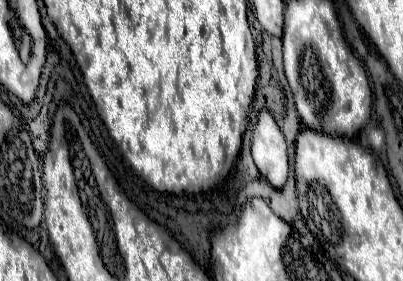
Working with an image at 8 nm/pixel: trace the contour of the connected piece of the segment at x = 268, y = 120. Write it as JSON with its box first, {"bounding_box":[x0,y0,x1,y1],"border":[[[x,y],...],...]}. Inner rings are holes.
{"bounding_box":[251,110,289,188],"border":[[[261,110],[259,122],[253,130],[251,154],[255,166],[259,168],[261,176],[273,186],[283,188],[289,176],[289,162],[287,162],[287,144],[285,136],[275,124],[273,116],[267,110]]]}

